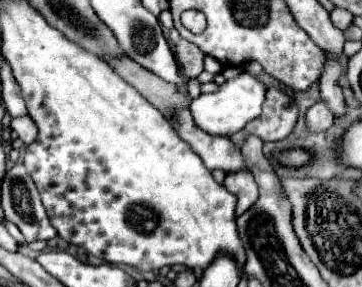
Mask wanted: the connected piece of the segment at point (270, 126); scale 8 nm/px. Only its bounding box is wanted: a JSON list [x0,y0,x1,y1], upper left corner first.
[233,87,297,145]

